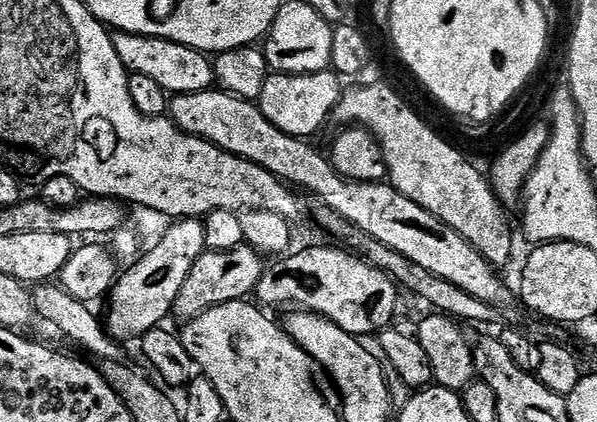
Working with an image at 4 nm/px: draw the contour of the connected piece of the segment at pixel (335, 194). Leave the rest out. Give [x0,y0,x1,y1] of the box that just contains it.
[168,87,510,307]

